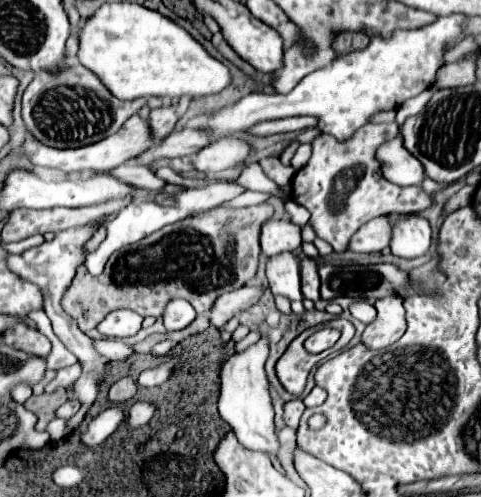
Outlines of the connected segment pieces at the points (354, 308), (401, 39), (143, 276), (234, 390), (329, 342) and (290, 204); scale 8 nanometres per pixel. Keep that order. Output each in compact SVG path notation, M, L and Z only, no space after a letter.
M353 302L351 306L349 306L349 310L351 310L351 316L353 318L357 318L357 320L361 320L361 322L365 322L365 324L371 324L373 320L375 320L375 306L373 304L369 304L369 302Z
M451 14L417 30L395 32L391 38L373 36L365 50L337 56L333 64L305 76L289 94L249 94L237 104L209 116L203 128L211 130L215 136L225 136L265 120L309 114L319 118L321 132L337 140L347 140L357 128L367 124L371 114L395 110L433 84L437 70L443 66L443 54L465 36L461 30L465 18L463 14Z
M259 204L247 208L213 208L203 212L201 216L169 224L159 232L151 234L149 238L115 252L105 264L101 276L89 276L89 272L85 272L85 264L81 264L77 268L77 276L73 278L73 284L65 290L61 304L65 312L77 320L83 332L93 330L109 312L117 308L131 308L141 316L159 318L165 310L165 304L173 298L183 298L195 308L197 314L205 314L223 292L241 288L255 276L261 254L259 230L263 222L267 222L271 216L273 216L273 206Z
M259 338L243 352L235 352L219 368L219 414L233 428L241 444L251 450L261 450L269 456L277 456L277 436L273 424L273 406L269 396L269 384L265 378L265 360L269 356L269 340Z
M321 328L321 330L317 330L315 334L311 334L305 340L305 348L309 352L323 352L323 350L331 348L337 338L339 338L337 330L333 330L333 328Z
M292 199L287 201L285 209L289 215L292 215L292 222L299 225L301 228L304 227L310 219L310 212Z

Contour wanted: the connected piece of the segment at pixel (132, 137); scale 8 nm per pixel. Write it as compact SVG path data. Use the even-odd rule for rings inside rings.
M133 114L121 128L119 132L115 132L109 138L103 138L95 144L89 146L81 146L75 150L57 150L57 148L49 148L49 146L41 146L31 158L31 162L35 166L51 166L51 168L59 168L63 172L79 172L79 170L113 170L133 158L137 158L137 154L147 152L151 146L155 144L153 134L149 132L149 122L143 120L139 114Z

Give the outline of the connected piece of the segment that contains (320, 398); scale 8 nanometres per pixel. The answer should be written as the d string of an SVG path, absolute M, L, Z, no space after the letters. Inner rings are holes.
M313 388L305 398L303 398L303 404L305 406L319 406L325 402L325 390L323 388Z

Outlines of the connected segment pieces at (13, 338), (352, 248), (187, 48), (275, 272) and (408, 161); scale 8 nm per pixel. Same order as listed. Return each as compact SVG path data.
M15 324L5 332L3 344L9 344L11 348L21 348L23 352L29 352L31 356L41 356L47 358L51 352L51 342L47 336L43 336L35 328L27 328L25 324Z
M385 216L373 218L371 222L365 224L365 228L357 230L351 236L349 242L349 252L381 252L383 248L389 246L389 238L391 238L391 226L387 222Z
M119 2L119 4L103 4L79 30L79 62L89 68L97 78L103 80L105 88L119 100L135 100L149 96L169 96L177 102L181 96L207 96L217 94L225 86L229 86L229 70L225 64L207 54L207 50L181 26L171 22L169 18L147 10L135 2Z
M281 252L267 258L265 274L269 280L271 292L283 294L289 300L301 300L301 278L299 278L299 260L291 252Z
M401 136L389 140L377 150L377 160L381 164L381 174L399 186L419 186L425 172L421 162L417 162L403 146Z

